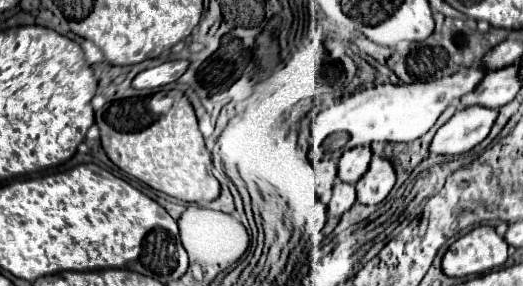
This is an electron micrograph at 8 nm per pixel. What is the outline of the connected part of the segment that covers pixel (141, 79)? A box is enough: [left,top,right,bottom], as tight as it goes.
[132,59,188,89]

